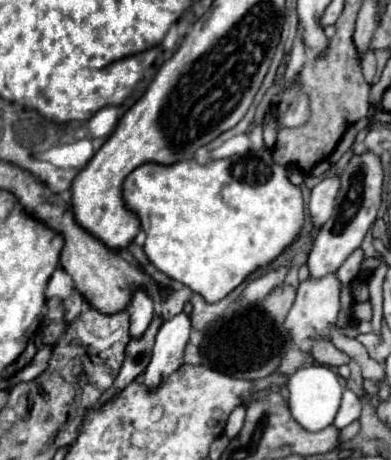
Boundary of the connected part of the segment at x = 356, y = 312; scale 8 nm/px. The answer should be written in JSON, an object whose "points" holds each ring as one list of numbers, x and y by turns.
{"points":[[354,303,352,305,352,319,354,321,370,321,372,319,372,307,370,303]]}

